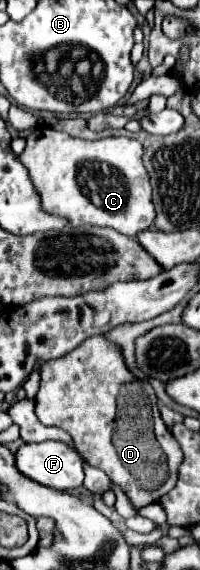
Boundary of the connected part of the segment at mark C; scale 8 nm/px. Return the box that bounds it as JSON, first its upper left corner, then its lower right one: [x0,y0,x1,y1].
[19,126,155,236]

